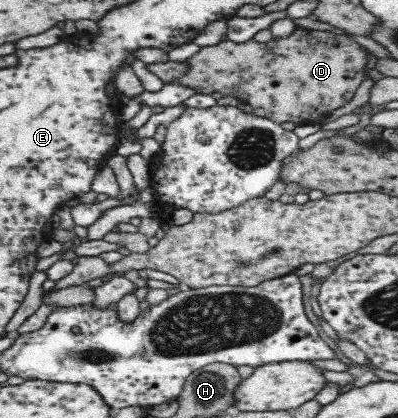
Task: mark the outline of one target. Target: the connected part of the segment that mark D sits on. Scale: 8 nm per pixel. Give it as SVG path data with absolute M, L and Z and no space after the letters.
M297 27L289 37L274 37L267 43L247 41L234 43L221 41L219 44L200 48L191 59L184 62L189 66L183 77L176 79L177 85L190 87L196 93L211 95L221 93L222 97L235 97L251 105L252 113L275 123L291 121L297 126L319 123L334 109L347 105L352 100L357 87L364 80L369 57L367 50L347 35L335 35L329 31L311 31Z

